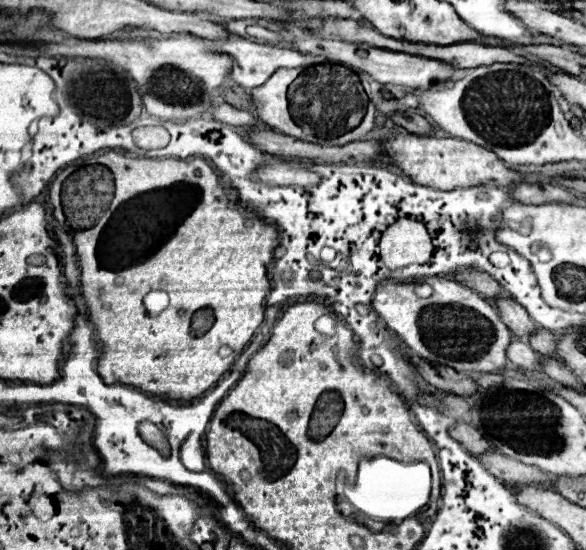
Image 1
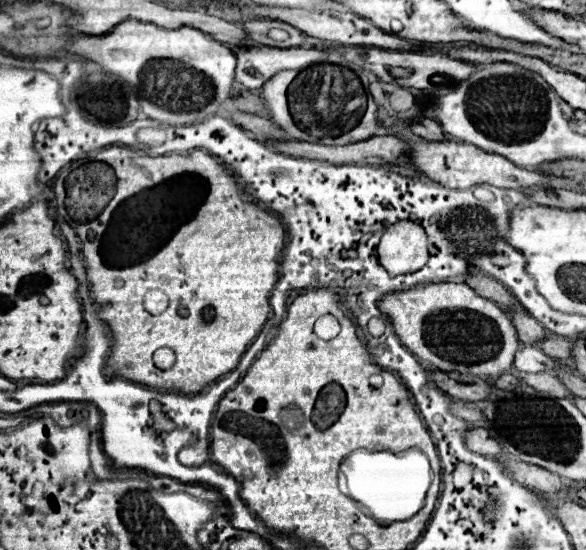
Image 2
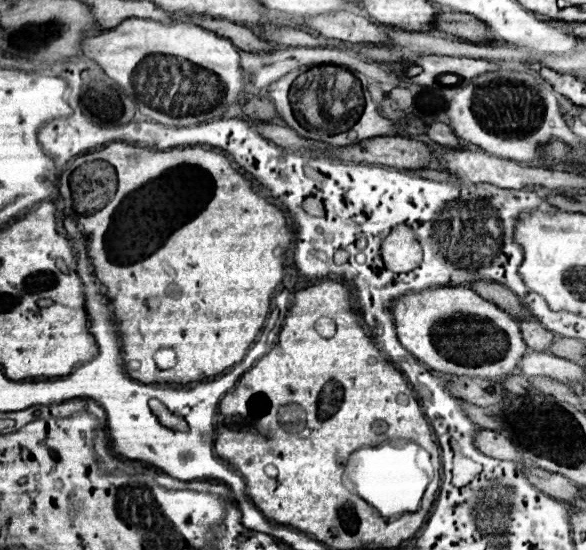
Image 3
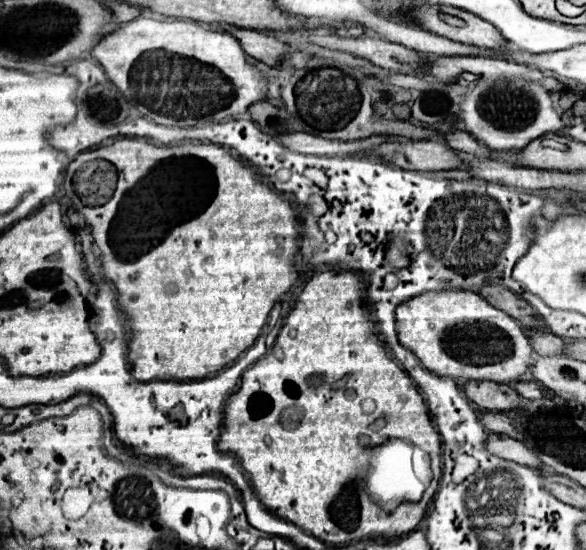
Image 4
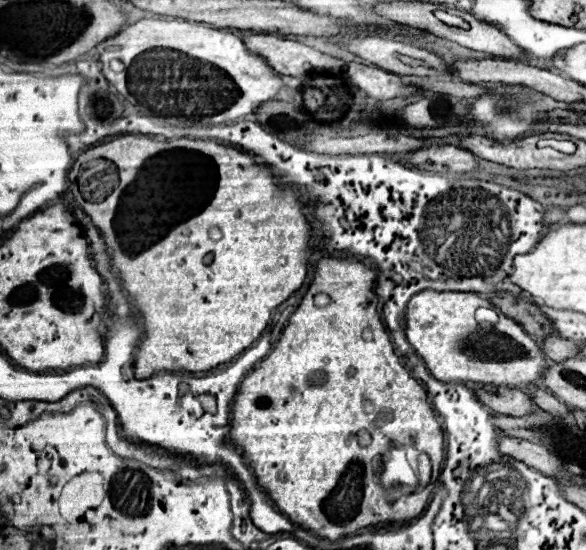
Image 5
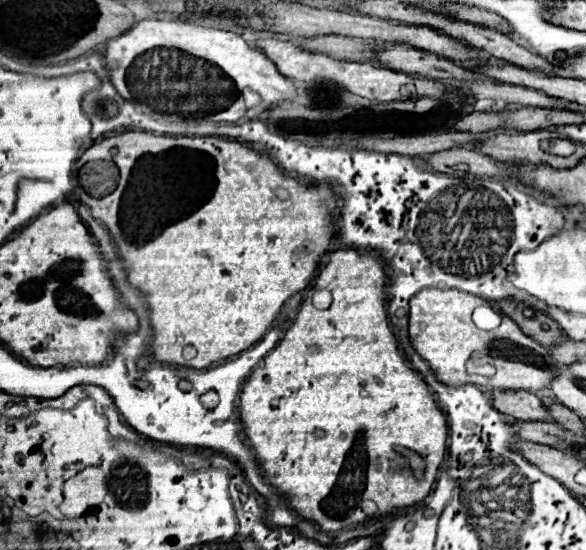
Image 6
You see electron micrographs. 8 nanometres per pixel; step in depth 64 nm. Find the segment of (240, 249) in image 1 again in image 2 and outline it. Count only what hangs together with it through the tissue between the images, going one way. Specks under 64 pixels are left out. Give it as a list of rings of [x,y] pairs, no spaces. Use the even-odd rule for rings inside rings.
[[[194,150],[186,156],[170,154],[154,158],[142,154],[142,164],[146,166],[146,188],[154,188],[182,174],[194,174],[208,182],[210,192],[202,210],[196,212],[196,218],[180,226],[166,246],[162,246],[150,260],[122,270],[108,268],[108,272],[88,272],[90,284],[118,284],[118,302],[110,302],[110,308],[100,310],[100,318],[108,324],[114,340],[112,358],[108,360],[106,372],[108,376],[116,372],[116,376],[148,384],[150,388],[198,392],[204,388],[204,384],[210,384],[234,368],[248,344],[252,344],[264,326],[270,312],[270,292],[278,282],[276,252],[284,248],[286,232],[282,220],[276,214],[260,208],[258,202],[248,202],[244,188],[234,180],[228,168],[218,162],[216,156],[210,156],[202,150]]]

